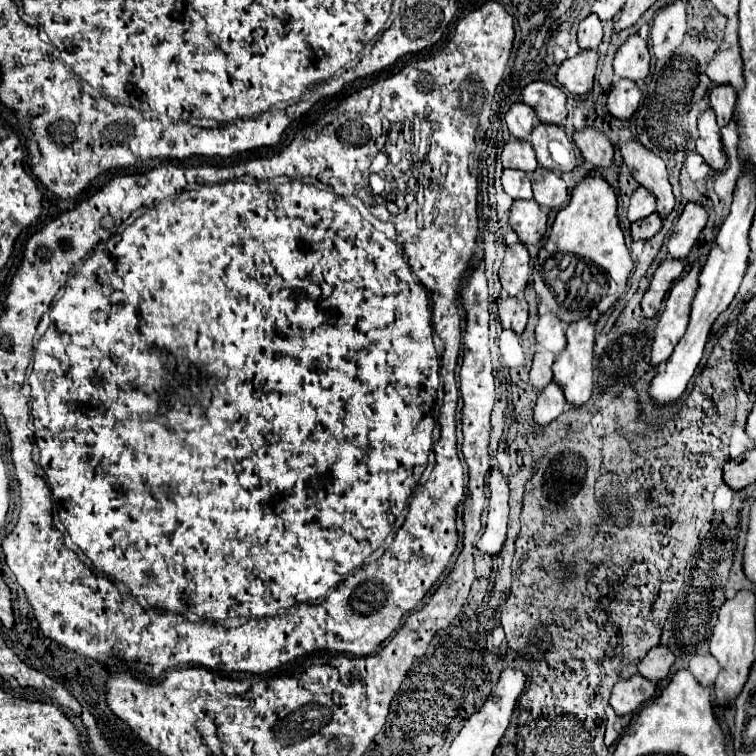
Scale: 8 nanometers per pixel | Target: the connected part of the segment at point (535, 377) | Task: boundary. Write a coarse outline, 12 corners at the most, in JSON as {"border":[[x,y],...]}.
{"border":[[537,350],[529,382],[541,391],[553,380],[555,354]]}

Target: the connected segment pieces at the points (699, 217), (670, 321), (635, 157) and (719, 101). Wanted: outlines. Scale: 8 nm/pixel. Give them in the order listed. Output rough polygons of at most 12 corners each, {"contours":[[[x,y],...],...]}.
{"contours":[[[687,202],[667,244],[669,256],[683,260],[705,224],[705,208]],[[699,264],[673,284],[655,326],[651,364],[671,356],[699,288]],[[633,138],[621,144],[631,176],[657,198],[675,206],[665,162]],[[731,84],[715,86],[709,94],[717,124],[733,118],[737,92]]]}

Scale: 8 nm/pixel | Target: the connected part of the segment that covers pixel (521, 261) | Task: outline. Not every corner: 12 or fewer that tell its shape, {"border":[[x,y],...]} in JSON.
{"border":[[521,242],[507,248],[499,282],[509,296],[525,290],[529,252]]}

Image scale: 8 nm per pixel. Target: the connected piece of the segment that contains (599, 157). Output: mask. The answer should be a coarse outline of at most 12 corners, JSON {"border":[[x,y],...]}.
{"border":[[599,130],[575,132],[575,146],[595,168],[613,162],[613,146]]}

